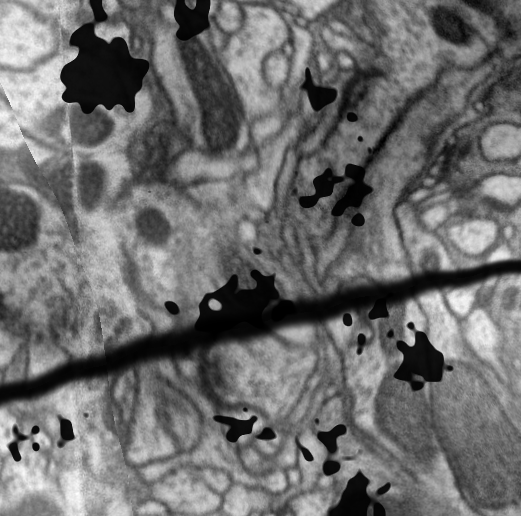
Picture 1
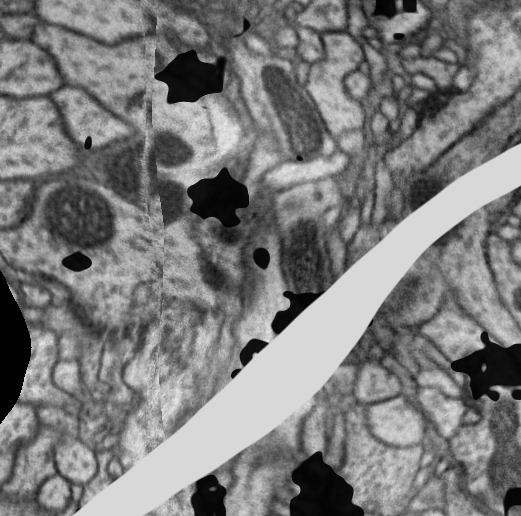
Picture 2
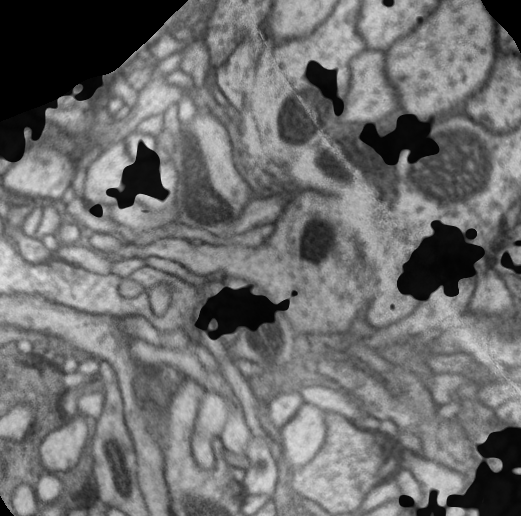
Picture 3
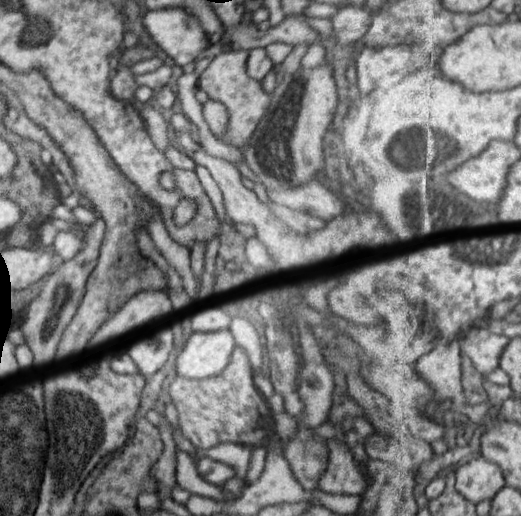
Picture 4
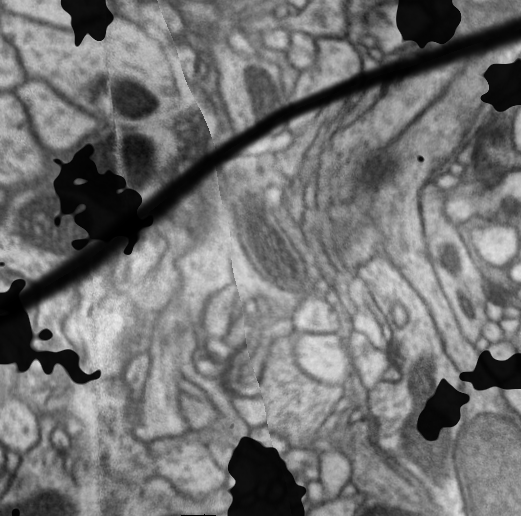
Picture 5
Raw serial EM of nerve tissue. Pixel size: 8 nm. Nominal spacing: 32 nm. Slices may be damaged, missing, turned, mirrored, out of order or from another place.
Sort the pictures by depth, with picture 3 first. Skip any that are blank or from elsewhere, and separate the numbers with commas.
3, 4, 1, 5, 2

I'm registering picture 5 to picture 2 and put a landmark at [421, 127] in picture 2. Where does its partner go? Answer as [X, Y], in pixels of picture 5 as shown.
[386, 95]

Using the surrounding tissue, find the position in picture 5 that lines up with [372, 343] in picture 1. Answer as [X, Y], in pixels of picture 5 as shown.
[399, 384]

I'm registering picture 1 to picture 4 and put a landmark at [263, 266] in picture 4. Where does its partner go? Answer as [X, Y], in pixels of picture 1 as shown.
[239, 244]

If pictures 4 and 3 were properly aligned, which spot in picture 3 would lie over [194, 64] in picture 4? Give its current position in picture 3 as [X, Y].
[70, 188]

